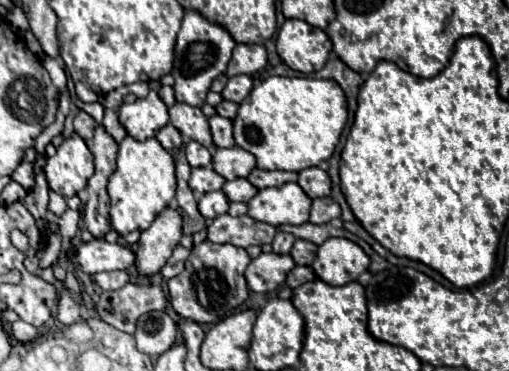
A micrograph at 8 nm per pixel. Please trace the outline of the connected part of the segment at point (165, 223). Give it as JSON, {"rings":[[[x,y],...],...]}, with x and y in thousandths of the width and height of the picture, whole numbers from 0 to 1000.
{"rings":[[[326,555],[291,620],[275,631],[267,663],[267,722],[279,744],[299,744],[334,695],[358,642],[358,577],[350,555]]]}

